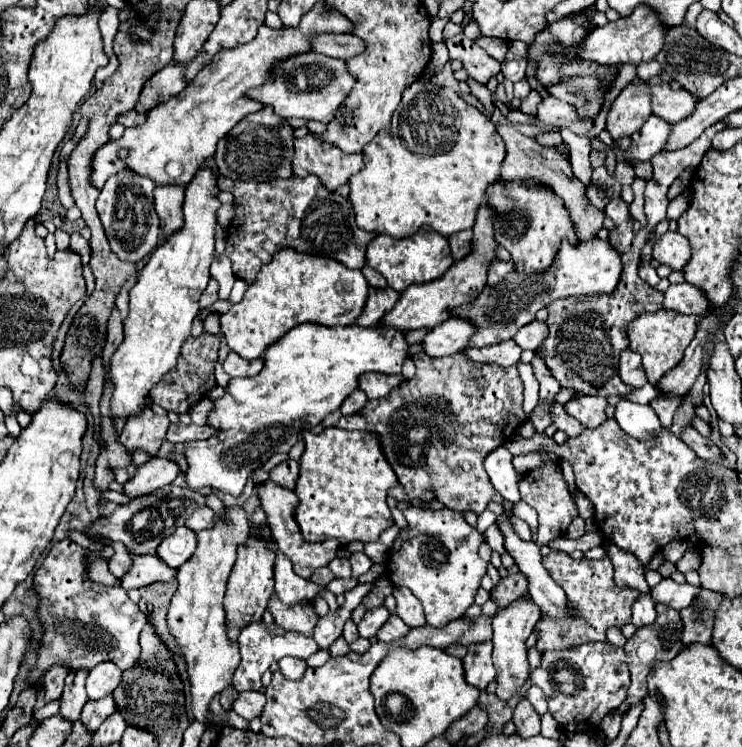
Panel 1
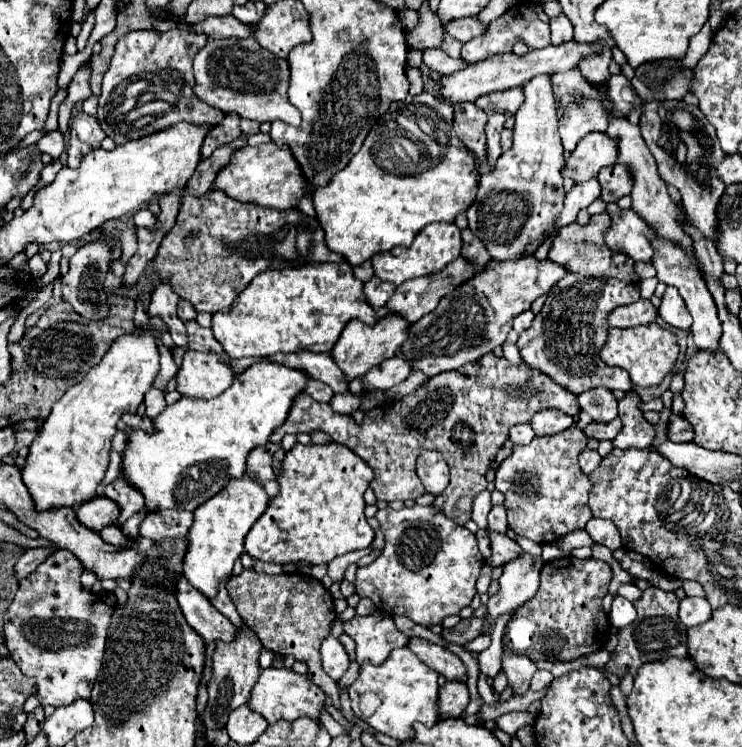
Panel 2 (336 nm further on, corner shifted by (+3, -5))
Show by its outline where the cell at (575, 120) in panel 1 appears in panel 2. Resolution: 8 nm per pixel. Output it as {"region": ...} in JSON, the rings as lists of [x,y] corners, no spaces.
{"region":[[[511,88],[511,90],[491,92],[487,96],[481,96],[479,100],[475,100],[475,104],[481,110],[499,110],[499,112],[511,112],[511,114],[515,114],[521,108],[523,100],[525,100],[523,88]]]}

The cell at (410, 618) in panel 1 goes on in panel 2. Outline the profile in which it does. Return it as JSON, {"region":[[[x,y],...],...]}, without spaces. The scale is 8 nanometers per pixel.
{"region":[[[413,636],[409,638],[407,648],[421,660],[425,662],[431,670],[443,674],[447,680],[467,680],[467,670],[461,658],[457,658],[453,652],[439,644],[431,644],[425,638]]]}

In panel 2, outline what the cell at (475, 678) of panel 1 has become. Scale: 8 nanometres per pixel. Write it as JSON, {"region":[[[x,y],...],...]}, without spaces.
{"region":[[[451,680],[445,682],[439,688],[439,712],[441,718],[459,718],[461,712],[467,708],[469,704],[469,690],[467,684],[461,680]]]}

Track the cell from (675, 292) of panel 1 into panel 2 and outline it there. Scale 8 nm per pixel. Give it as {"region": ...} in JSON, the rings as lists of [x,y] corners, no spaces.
{"region":[[[645,298],[637,300],[635,304],[629,306],[619,306],[615,312],[611,312],[609,326],[615,328],[633,328],[633,326],[647,326],[655,322],[659,316],[659,310]]]}

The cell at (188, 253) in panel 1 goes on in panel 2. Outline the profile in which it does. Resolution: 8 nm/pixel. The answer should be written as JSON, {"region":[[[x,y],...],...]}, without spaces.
{"region":[[[149,316],[149,328],[137,328],[137,332],[113,340],[103,360],[55,402],[49,418],[31,442],[23,468],[23,480],[39,510],[55,506],[75,508],[95,498],[95,488],[109,466],[111,438],[117,434],[117,422],[127,412],[135,414],[145,392],[153,386],[159,372],[157,340],[167,332],[169,328],[163,318]]]}

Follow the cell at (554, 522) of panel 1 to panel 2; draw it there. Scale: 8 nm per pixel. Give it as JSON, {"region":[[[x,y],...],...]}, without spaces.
{"region":[[[575,426],[553,436],[535,436],[527,446],[513,446],[513,454],[499,464],[495,476],[495,488],[505,494],[511,530],[533,542],[551,544],[577,528],[585,528],[591,518],[587,508],[591,482],[577,462],[585,446],[587,436]]]}

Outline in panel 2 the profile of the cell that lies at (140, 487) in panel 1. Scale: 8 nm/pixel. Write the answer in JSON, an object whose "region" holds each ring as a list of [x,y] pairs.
{"region":[[[95,496],[95,500],[89,500],[77,508],[77,516],[81,524],[99,532],[119,518],[119,510],[119,504],[115,504],[107,496]]]}

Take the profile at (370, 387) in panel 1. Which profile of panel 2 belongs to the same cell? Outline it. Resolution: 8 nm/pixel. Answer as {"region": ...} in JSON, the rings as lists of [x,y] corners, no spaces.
{"region":[[[293,352],[293,354],[279,354],[273,358],[265,360],[275,360],[281,364],[287,364],[289,368],[303,368],[313,380],[321,380],[333,388],[333,392],[339,394],[349,394],[349,382],[343,376],[343,370],[335,364],[329,352]]]}

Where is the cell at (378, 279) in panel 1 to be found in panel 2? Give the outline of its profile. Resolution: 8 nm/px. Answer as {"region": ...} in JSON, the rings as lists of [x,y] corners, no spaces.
{"region":[[[367,260],[367,262],[363,262],[361,266],[353,268],[353,274],[355,274],[357,280],[361,280],[361,282],[369,282],[369,280],[373,278],[373,266],[371,266],[371,262]]]}

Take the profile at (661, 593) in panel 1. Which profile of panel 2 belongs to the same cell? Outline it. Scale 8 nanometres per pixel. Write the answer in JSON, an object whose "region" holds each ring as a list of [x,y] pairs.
{"region":[[[687,596],[681,600],[679,604],[679,618],[681,622],[691,628],[697,624],[703,624],[705,620],[711,618],[711,606],[707,604],[705,598],[697,598],[697,596]]]}

